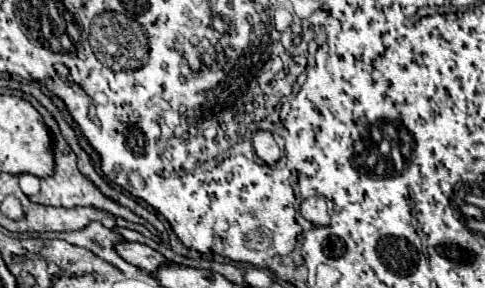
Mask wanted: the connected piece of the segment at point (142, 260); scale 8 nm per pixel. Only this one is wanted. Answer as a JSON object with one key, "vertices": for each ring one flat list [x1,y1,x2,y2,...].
{"vertices":[[120,240,114,244,114,250,120,258,124,258,126,262,130,262,132,266,144,270,144,272,154,272,154,268,158,268,158,264,168,264,166,258,152,250,150,246,146,244,140,244,140,242,126,242,126,240]]}

